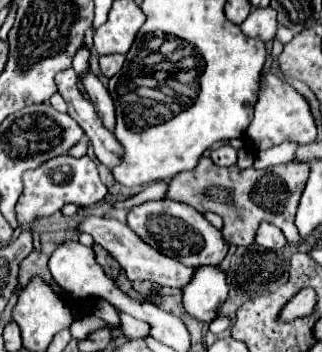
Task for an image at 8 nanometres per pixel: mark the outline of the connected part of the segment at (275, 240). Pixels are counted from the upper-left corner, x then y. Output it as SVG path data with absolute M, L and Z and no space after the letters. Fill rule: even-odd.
M260 222L256 230L256 244L262 248L282 248L286 244L286 238L274 224Z

